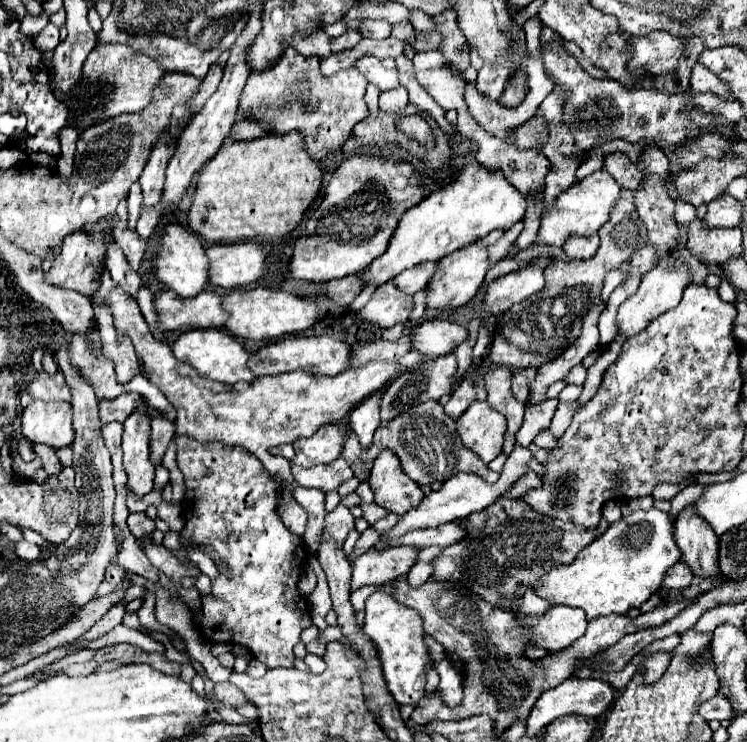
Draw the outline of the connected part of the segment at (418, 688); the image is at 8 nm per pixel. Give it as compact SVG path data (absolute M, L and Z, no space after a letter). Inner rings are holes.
M373 592L365 602L365 624L363 632L371 638L375 644L379 662L383 666L383 676L387 682L389 692L393 694L397 704L415 704L425 694L425 672L429 662L435 664L429 658L429 650L423 642L423 620L421 616L385 594L385 592Z

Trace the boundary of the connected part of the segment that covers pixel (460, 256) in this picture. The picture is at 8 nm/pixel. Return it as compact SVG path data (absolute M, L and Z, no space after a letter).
M481 240L445 256L439 262L439 268L437 268L435 276L431 278L431 282L427 286L427 306L429 308L445 308L445 306L457 308L457 306L467 304L477 294L489 266L491 266L489 252L487 252L487 246Z

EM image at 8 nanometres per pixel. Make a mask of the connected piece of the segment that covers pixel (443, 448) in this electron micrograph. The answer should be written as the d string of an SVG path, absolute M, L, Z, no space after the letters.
M427 400L421 406L415 406L407 414L399 414L399 418L393 418L391 422L377 428L373 444L367 452L361 452L357 436L347 428L347 440L343 446L341 456L347 460L347 464L355 470L355 476L359 480L369 478L369 470L373 466L373 460L379 456L381 450L391 448L399 458L401 466L407 476L411 476L417 484L433 484L433 482L447 482L447 478L455 476L457 472L471 472L481 476L487 482L495 482L499 478L497 472L491 472L475 452L471 452L467 446L461 444L461 438L457 434L457 420L447 416L443 406L437 400Z

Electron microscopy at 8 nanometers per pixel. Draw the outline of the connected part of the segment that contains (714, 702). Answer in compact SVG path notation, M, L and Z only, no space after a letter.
M717 694L709 702L701 704L699 714L707 722L711 722L711 720L729 720L731 718L731 706L729 706L727 698L723 698L723 694Z

